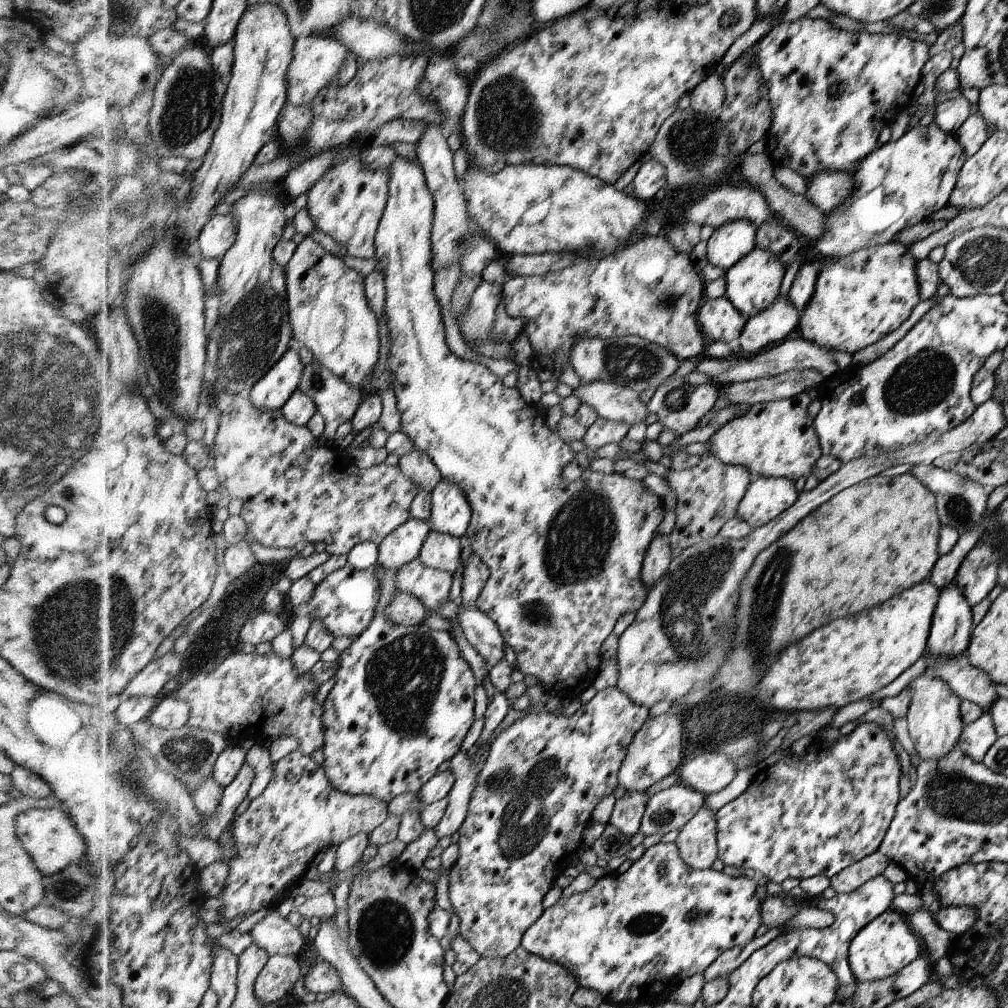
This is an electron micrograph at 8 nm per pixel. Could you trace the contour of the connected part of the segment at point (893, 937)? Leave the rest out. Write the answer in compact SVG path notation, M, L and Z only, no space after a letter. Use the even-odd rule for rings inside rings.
M889 908L864 926L864 930L860 930L860 938L852 942L851 971L855 975L856 982L872 982L888 978L921 956L920 942L916 940L910 927L900 912L894 912L894 908Z

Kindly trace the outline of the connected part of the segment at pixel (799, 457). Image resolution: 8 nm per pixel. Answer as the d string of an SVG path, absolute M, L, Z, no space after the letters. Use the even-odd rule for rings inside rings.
M804 391L787 399L756 403L743 417L732 419L722 425L720 430L708 440L711 444L708 453L716 455L722 463L727 465L746 467L752 478L784 477L794 482L804 476L808 478L815 472L815 466L824 454L819 433L815 429L814 418L809 413L811 402L808 392Z

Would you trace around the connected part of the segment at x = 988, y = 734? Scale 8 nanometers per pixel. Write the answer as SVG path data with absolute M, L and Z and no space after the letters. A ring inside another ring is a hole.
M983 712L978 720L966 724L957 747L974 762L982 763L983 758L987 756L987 752L999 737L991 714Z

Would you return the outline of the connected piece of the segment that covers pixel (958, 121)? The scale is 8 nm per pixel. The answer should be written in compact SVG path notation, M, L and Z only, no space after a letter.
M964 96L952 98L936 105L933 120L944 132L952 135L972 114L972 102Z

